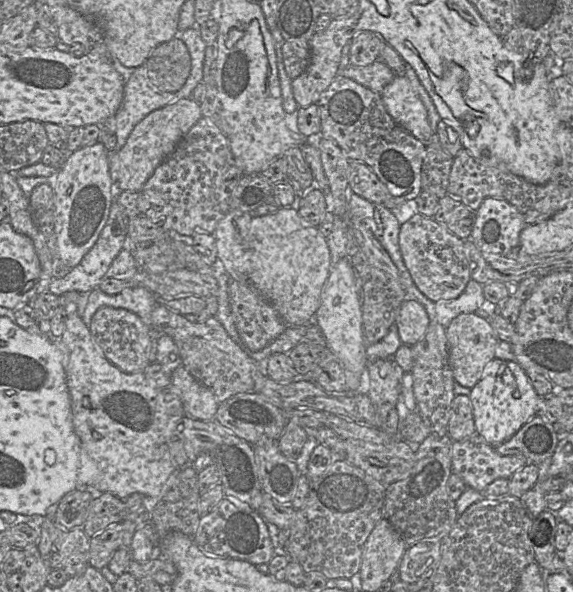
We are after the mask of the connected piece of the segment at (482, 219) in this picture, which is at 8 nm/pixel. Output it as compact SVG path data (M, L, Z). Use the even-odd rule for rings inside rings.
M495 197L485 198L475 212L470 238L484 253L518 253L520 233L527 223L517 208Z

